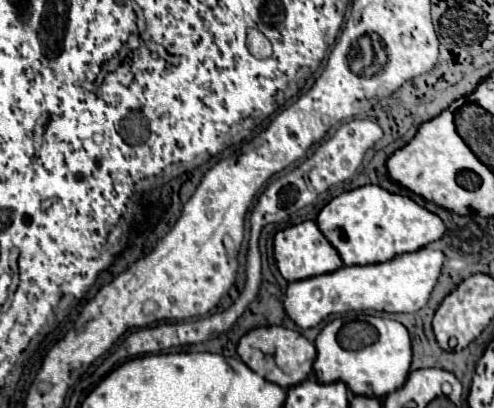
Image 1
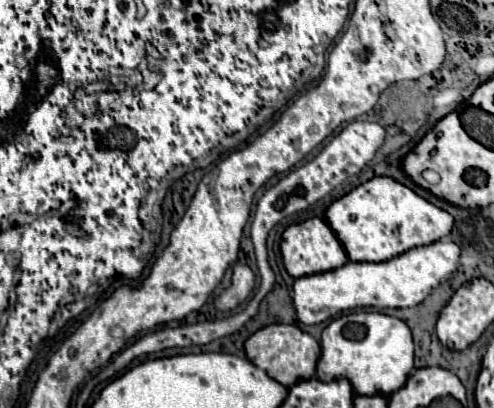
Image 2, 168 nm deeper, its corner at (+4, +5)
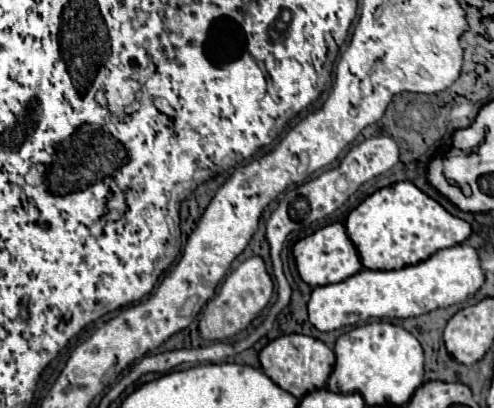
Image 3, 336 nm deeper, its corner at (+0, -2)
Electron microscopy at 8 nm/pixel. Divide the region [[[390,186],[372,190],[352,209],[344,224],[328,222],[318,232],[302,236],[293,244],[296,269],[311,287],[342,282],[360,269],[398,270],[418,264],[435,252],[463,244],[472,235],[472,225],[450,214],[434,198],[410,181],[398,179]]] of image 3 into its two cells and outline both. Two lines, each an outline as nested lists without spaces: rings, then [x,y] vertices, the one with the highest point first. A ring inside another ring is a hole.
[[[398,179],[390,186],[372,190],[352,209],[346,220],[348,232],[365,269],[398,270],[418,264],[435,252],[463,244],[472,235],[472,225],[450,214],[434,198],[410,181]]]
[[[338,221],[336,224],[332,224],[332,222],[327,224],[328,226],[324,226],[322,230],[316,232],[314,229],[311,235],[302,236],[299,241],[293,244],[292,254],[296,260],[297,272],[303,282],[311,287],[342,282],[364,268],[358,250],[344,228],[344,224],[340,224]]]

